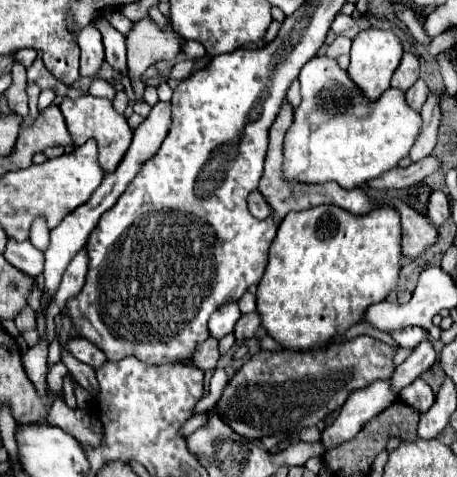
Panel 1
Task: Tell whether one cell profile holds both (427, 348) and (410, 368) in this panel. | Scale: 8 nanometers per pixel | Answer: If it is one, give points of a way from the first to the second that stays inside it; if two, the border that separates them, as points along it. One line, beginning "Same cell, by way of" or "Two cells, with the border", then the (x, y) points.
Same cell, by way of (418, 357)

